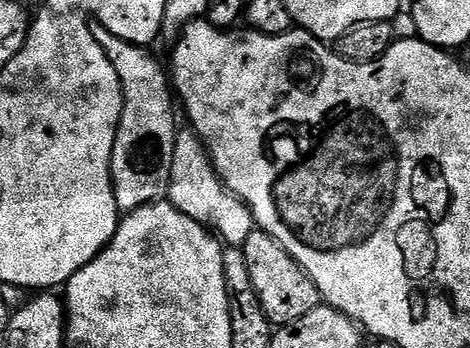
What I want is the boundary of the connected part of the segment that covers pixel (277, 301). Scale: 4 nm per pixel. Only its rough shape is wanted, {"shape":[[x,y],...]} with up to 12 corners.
{"shape":[[267,232],[242,249],[272,325],[320,307],[309,274]]}

